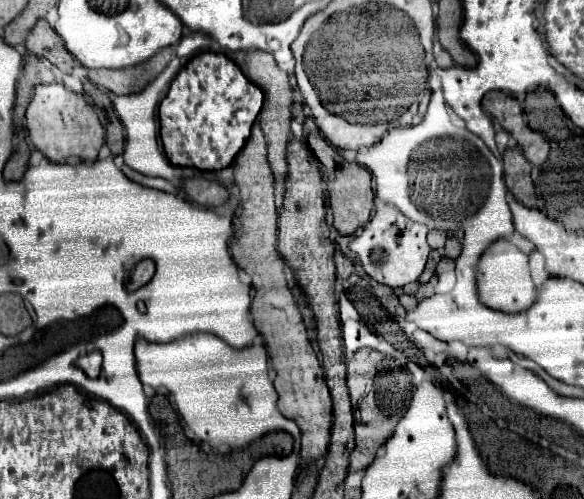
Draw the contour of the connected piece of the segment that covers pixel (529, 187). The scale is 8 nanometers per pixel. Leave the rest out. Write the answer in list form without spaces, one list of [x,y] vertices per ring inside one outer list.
[[[513,148],[503,152],[503,162],[505,162],[505,182],[509,192],[515,196],[517,202],[521,202],[527,208],[535,208],[535,188],[531,182],[531,164],[525,160],[523,152]]]

